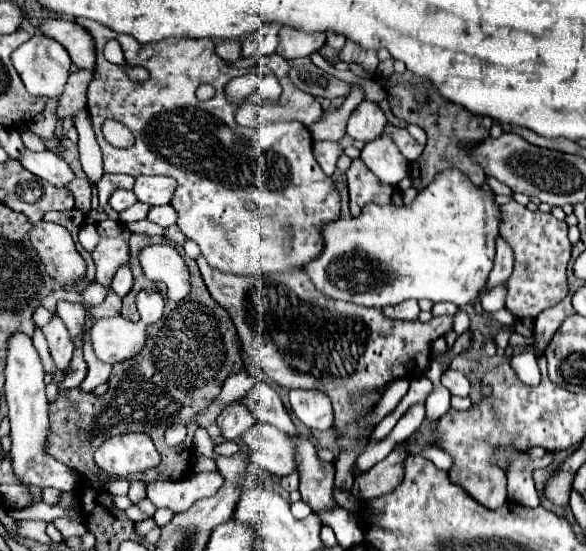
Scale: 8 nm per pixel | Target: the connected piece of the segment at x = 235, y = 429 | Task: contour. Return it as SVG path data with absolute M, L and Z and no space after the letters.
M232 403L228 405L220 417L218 417L218 427L224 435L224 439L234 441L236 437L240 437L248 427L254 425L254 415L248 411L248 407L244 407L242 403Z

